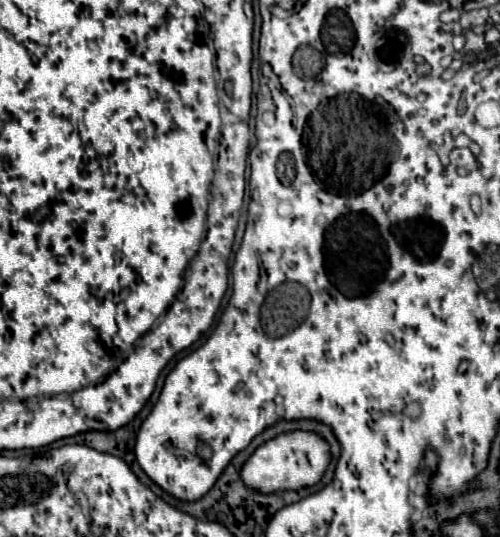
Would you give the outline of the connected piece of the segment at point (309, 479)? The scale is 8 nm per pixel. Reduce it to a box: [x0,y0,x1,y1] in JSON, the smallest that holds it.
[241,431,331,493]

